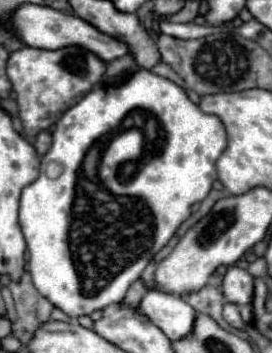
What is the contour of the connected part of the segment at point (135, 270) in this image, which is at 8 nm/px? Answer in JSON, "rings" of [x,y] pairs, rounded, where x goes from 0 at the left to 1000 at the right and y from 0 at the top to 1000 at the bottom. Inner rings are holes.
{"rings":[[[507,198],[456,238],[412,238],[397,249],[404,255],[368,244],[368,249],[324,261],[294,289],[279,289],[265,306],[250,306],[213,334],[199,380],[191,380],[191,414],[184,414],[184,425],[169,431],[169,442],[154,448],[154,465],[147,465],[147,499],[81,538],[81,561],[74,561],[74,635],[81,635],[96,691],[103,691],[103,720],[110,720],[103,771],[118,782],[118,799],[162,844],[176,844],[206,873],[221,873],[257,901],[287,901],[287,895],[309,895],[309,890],[331,895],[346,878],[382,878],[390,867],[426,861],[456,844],[471,810],[515,788],[537,748],[640,669],[654,640],[699,612],[706,578],[743,572],[765,555],[765,544],[779,533],[779,516],[794,510],[794,453],[809,448],[809,436],[831,419],[831,368],[824,368],[824,351],[809,346],[809,334],[794,334],[779,323],[750,323],[691,278],[676,249],[662,249],[632,227],[596,221],[596,215],[581,215],[551,198]],[[184,459],[221,459],[228,465],[228,493],[213,504],[176,504],[169,499],[169,470]]]}

